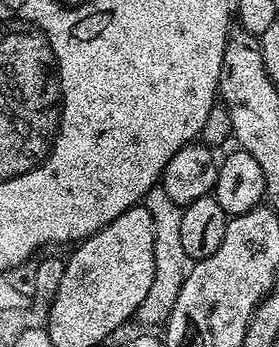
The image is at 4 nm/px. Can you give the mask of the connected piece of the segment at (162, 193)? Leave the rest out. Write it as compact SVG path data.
M162 185L150 188L144 195L142 205L150 213L154 224L154 273L153 284L146 293L143 305L139 307L137 320L148 325L161 326L167 322L169 313L172 312L174 301L177 300L184 278L188 275L192 260L186 253L182 244L182 211L181 204L172 201Z

